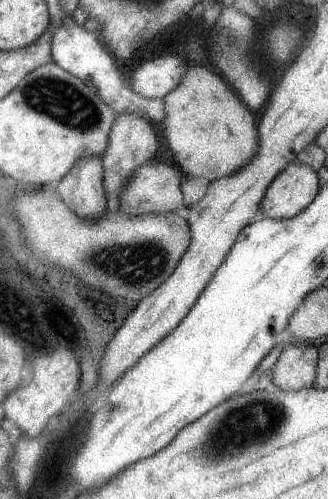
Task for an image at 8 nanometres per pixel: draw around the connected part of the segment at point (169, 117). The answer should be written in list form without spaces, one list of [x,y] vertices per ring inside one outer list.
[[[190,63],[184,72],[186,74],[182,74],[178,86],[162,97],[166,114],[163,121],[164,138],[174,158],[174,165],[184,175],[204,178],[209,182],[226,178],[246,166],[258,150],[257,118],[250,114],[250,110],[216,71]]]

